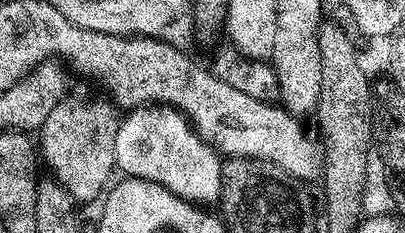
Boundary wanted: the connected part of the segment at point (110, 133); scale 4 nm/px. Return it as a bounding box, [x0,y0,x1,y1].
[38,96,119,203]

